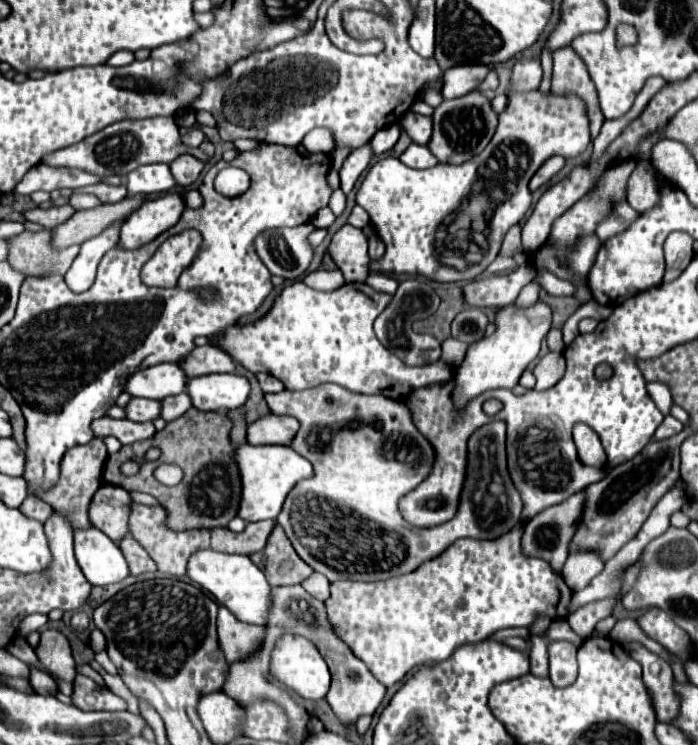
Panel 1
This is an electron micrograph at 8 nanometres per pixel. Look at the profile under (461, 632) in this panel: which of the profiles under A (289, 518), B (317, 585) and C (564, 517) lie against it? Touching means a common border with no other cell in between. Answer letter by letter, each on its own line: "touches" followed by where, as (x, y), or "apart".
A: touches (432, 557)
B: touches (329, 592)
C: touches (535, 557)

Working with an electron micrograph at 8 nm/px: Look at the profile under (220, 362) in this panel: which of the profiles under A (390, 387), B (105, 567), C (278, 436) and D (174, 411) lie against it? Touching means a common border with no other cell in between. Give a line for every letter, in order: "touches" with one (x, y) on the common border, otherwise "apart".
A: touches (226, 353)
B: apart
C: apart
D: apart

